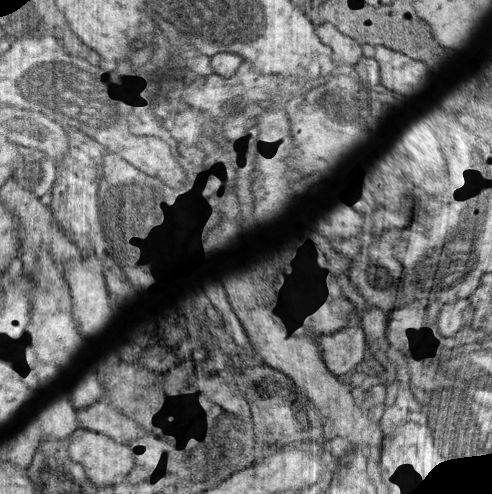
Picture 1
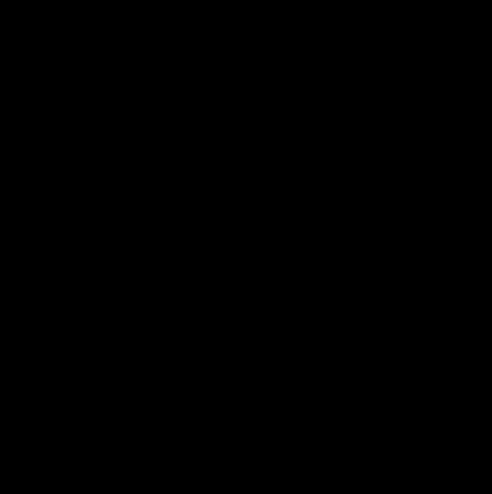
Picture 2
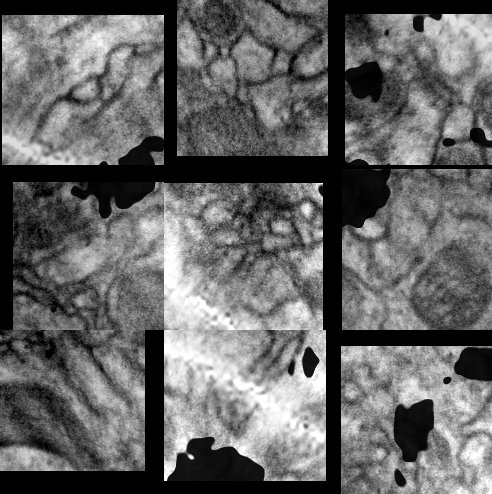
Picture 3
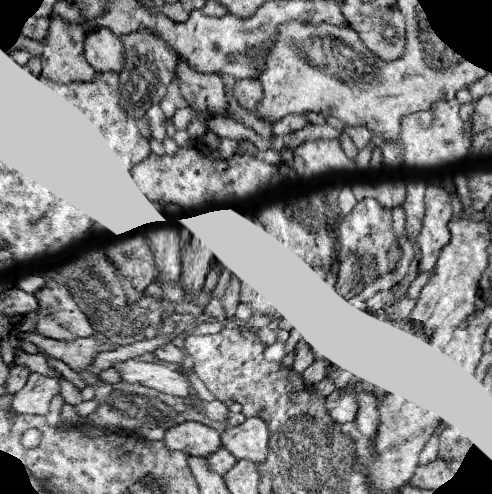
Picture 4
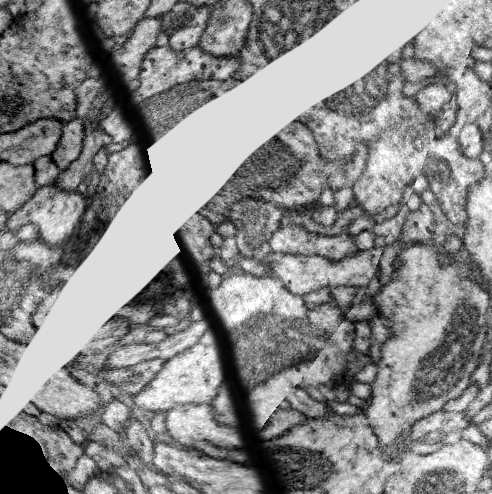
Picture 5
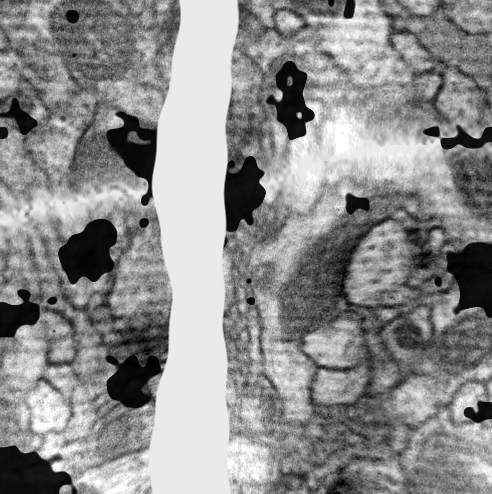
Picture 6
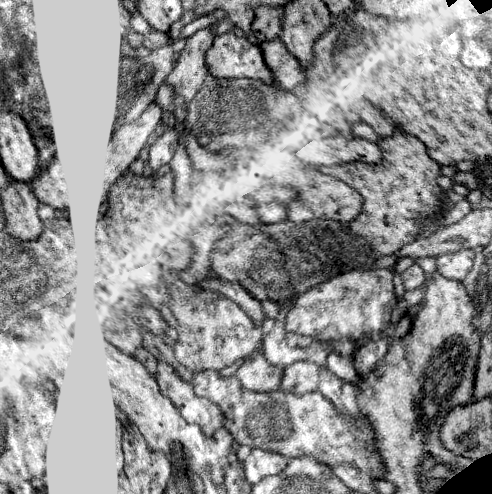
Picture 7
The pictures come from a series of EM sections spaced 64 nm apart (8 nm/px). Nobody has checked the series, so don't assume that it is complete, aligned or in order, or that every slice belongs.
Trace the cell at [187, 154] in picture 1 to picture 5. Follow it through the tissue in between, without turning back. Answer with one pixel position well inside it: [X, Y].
[345, 198]

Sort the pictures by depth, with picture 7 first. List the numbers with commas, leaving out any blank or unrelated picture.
7, 4, 3, 5, 6, 1

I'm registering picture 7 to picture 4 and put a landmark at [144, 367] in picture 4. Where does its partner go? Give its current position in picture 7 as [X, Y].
[157, 121]

